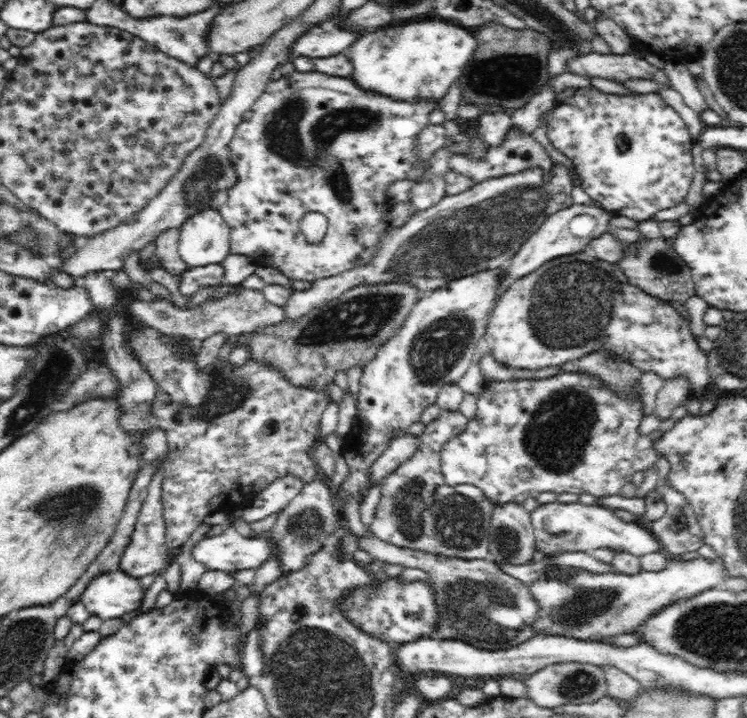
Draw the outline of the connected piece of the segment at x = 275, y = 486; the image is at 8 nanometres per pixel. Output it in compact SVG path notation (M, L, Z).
M286 474L278 480L274 480L264 490L244 507L242 520L246 523L258 522L282 511L294 496L296 496L305 485L303 480Z

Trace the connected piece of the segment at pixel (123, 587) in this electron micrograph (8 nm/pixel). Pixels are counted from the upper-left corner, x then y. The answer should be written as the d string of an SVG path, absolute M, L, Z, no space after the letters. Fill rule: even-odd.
M119 570L99 575L79 600L92 616L108 620L135 613L142 605L144 594L145 590L136 578Z

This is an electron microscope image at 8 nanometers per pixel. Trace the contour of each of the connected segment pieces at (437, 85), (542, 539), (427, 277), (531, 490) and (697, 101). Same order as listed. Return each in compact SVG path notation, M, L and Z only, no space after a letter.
M431 16L418 21L391 23L386 28L363 33L361 38L344 54L352 62L354 72L350 76L360 89L386 95L398 102L415 102L419 99L441 101L450 90L452 83L459 79L466 64L473 58L478 48L478 40L473 31L458 27L442 18Z
M558 501L548 503L547 505L539 505L534 512L530 512L532 525L535 528L535 537L537 538L537 547L540 552L546 556L557 554L557 551L579 551L587 552L598 548L608 548L614 552L626 552L636 557L641 557L645 554L658 552L666 556L666 551L663 549L662 544L653 536L649 527L642 526L638 522L630 523L620 520L616 516L614 510L599 505L585 506L582 503L572 503L564 505Z
M557 167L550 173L541 170L540 168L530 168L518 174L506 174L504 177L490 178L482 183L474 184L474 186L471 186L468 190L460 192L460 194L446 195L429 209L414 213L401 227L394 227L393 229L390 229L389 233L382 238L381 244L378 245L378 250L375 256L372 257L366 264L355 266L354 268L341 272L336 276L314 280L311 287L305 291L297 291L294 289L294 291L290 294L290 298L288 298L286 307L282 307L286 313L286 320L298 320L301 316L310 313L313 309L319 307L322 308L328 302L333 301L334 298L338 298L341 294L344 294L346 290L350 290L350 288L354 288L354 286L362 286L362 284L376 284L378 282L409 282L409 284L418 288L417 290L426 292L442 288L447 282L452 282L452 280L456 278L464 278L464 276L474 274L474 272L478 272L480 270L490 270L490 268L500 269L509 262L510 258L518 252L518 248L520 248L520 246L522 246L522 244L524 244L524 242L532 236L532 233L539 228L543 219L546 218L547 215L550 215L552 211L562 210L563 207L571 206L571 186L572 179L570 178L570 175L568 175L568 171L565 167Z
M570 371L568 373L556 373L552 377L546 379L518 379L513 381L496 381L492 380L485 384L485 390L478 396L478 410L476 418L472 418L466 424L466 430L462 434L458 434L456 438L450 438L443 446L441 452L441 471L446 483L450 486L458 486L458 484L472 484L482 490L486 498L493 502L493 505L504 505L506 502L517 502L522 505L526 498L536 498L540 492L553 491L556 494L564 494L564 492L572 492L572 494L592 494L596 498L604 498L604 496L614 496L619 494L622 486L631 482L632 476L636 472L648 472L648 468L652 468L656 464L657 451L653 447L653 442L646 435L642 435L638 431L640 420L642 420L642 403L638 401L638 391L640 383L636 382L632 398L620 398L614 391L604 385L599 377L588 375L586 372Z
M668 59L664 70L671 82L671 88L682 95L688 107L698 113L708 110L704 96L698 91L695 78L684 64L673 63L671 59Z

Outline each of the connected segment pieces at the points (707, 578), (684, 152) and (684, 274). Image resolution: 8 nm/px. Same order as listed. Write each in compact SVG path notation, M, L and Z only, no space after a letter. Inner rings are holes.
M702 557L688 562L669 561L664 570L660 572L641 571L636 575L619 574L594 574L588 570L578 569L570 576L570 580L540 580L529 585L534 600L538 602L536 620L530 624L536 635L564 636L585 642L601 642L604 638L635 632L650 618L650 614L660 612L664 606L670 606L678 600L686 600L694 595L701 594L704 590L723 586L728 578L728 571L724 569L721 560L708 561Z
M593 86L576 89L572 98L562 98L555 110L548 116L547 136L558 152L562 152L564 156L570 158L576 171L578 171L578 175L580 175L579 184L590 198L600 202L601 208L613 213L614 216L626 216L626 218L630 218L630 220L635 220L636 222L650 220L656 212L680 204L686 198L687 192L690 190L690 184L692 184L694 178L694 173L696 172L692 158L692 146L694 142L692 142L690 137L688 126L682 121L678 112L668 106L657 93L618 96L618 94L603 94Z
M664 237L640 238L636 242L625 244L624 247L623 257L615 265L628 277L629 284L640 287L643 291L664 302L677 300L684 304L691 296L697 294L691 270L674 250L670 240Z

